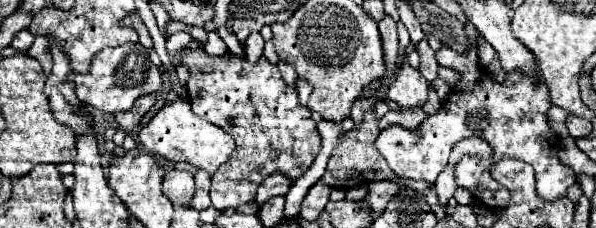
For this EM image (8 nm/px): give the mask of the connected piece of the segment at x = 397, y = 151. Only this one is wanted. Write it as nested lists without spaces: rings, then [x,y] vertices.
[[[467,23],[465,33],[469,37],[469,51],[459,53],[447,45],[435,51],[439,65],[459,73],[459,81],[443,103],[441,111],[437,111],[437,115],[429,115],[417,129],[405,129],[401,125],[385,127],[375,141],[377,151],[387,159],[397,177],[435,183],[437,175],[449,163],[449,151],[455,143],[467,137],[483,137],[493,149],[491,159],[463,157],[459,163],[455,163],[457,185],[467,187],[479,203],[487,205],[489,209],[505,209],[511,201],[511,193],[491,177],[491,165],[495,165],[499,159],[521,159],[533,165],[537,193],[543,201],[553,201],[567,195],[569,187],[577,183],[577,175],[571,167],[563,165],[557,155],[561,149],[561,139],[547,125],[547,109],[551,107],[551,99],[545,83],[541,81],[537,85],[533,79],[517,75],[517,71],[507,75],[503,83],[493,81],[491,75],[485,75],[483,67],[479,65],[479,31],[473,27],[473,23]]]

